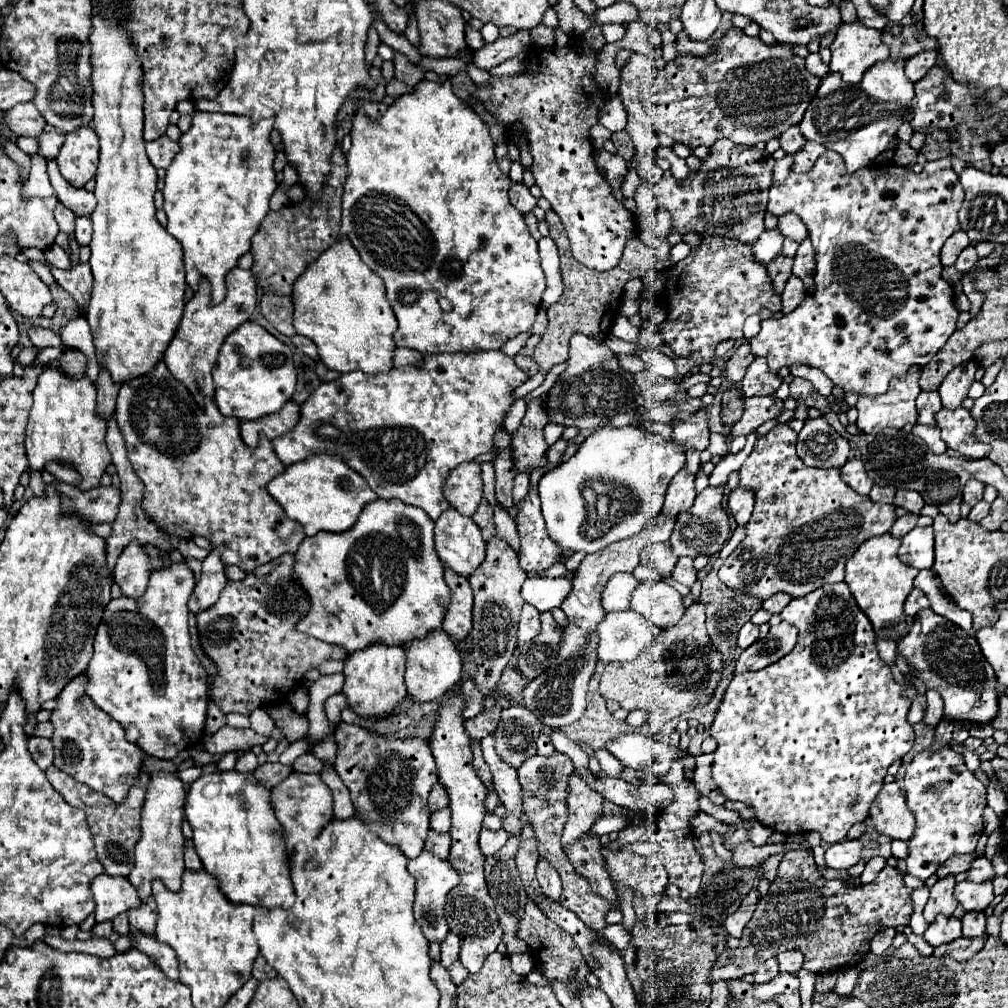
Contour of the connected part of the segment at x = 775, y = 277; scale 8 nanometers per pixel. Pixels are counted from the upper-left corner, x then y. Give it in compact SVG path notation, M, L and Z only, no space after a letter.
M780 254L778 258L774 258L774 262L770 262L768 266L768 274L774 282L774 290L780 294L784 290L786 280L792 276L792 256Z

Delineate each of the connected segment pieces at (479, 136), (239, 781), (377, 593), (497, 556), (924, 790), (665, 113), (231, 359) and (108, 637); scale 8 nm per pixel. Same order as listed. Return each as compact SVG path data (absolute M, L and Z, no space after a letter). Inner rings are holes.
M422 80L416 86L414 94L404 94L398 96L396 102L386 110L384 116L378 120L372 120L358 112L354 116L354 126L352 126L352 148L346 154L346 164L348 164L348 176L344 184L344 198L342 198L342 226L340 232L348 236L350 244L358 250L362 262L376 272L384 284L386 284L386 294L388 302L398 318L398 330L394 334L394 342L400 348L412 348L420 354L452 354L452 352L474 352L474 350L500 350L506 340L514 338L520 332L528 332L534 324L534 318L540 308L542 294L546 290L546 276L540 268L540 258L538 258L538 246L532 234L528 232L528 226L524 222L524 216L510 204L508 200L508 190L512 186L508 174L504 174L494 158L494 142L490 138L486 122L470 108L462 104L460 98L452 94L452 86L446 80L444 84L434 84L428 80ZM440 298L448 298L452 302L452 310L444 312L438 304Z
M212 772L202 774L186 796L186 820L194 836L194 850L208 874L218 880L222 894L234 904L264 908L290 908L294 888L284 852L284 832L278 824L270 790L256 782L254 774Z
M378 498L370 502L358 522L346 532L318 532L316 536L306 536L294 554L294 576L294 580L308 590L310 598L310 610L300 618L298 632L342 646L348 654L372 644L406 646L416 638L426 638L442 626L442 618L450 602L450 590L444 582L444 566L438 562L438 554L434 550L434 522L424 510L398 500ZM402 522L412 526L408 540L398 532Z
M492 536L486 542L486 560L470 576L470 586L474 592L474 630L470 634L472 658L476 662L474 682L486 696L490 696L496 688L502 670L508 666L516 648L518 618L524 606L524 600L520 596L524 580L526 572L518 564L518 552L508 546L508 542L502 542L498 536Z
M942 742L940 750L926 748L912 758L906 768L904 788L908 808L916 816L916 832L908 844L910 856L906 858L906 866L912 876L928 880L954 854L976 850L984 832L982 810L986 806L986 786L966 768L962 756L948 742Z
M732 28L722 38L718 38L712 48L716 54L702 58L692 54L678 54L658 72L650 88L650 114L656 132L664 132L692 150L696 146L712 146L720 138L730 138L742 146L754 146L758 142L768 142L770 138L780 138L788 126L800 124L810 98L814 98L818 90L820 78L806 70L804 58L798 58L790 44L776 42L774 46L766 46L760 38L746 36L740 28Z
M256 322L240 324L222 344L212 370L216 384L216 406L224 416L256 420L280 410L296 388L292 350Z
M188 564L164 566L150 574L148 590L142 598L118 598L104 608L102 622L94 638L94 656L88 664L86 696L110 714L126 730L126 740L136 742L152 758L172 760L180 750L200 742L206 726L206 700L208 700L208 674L202 662L196 658L190 632L188 632L188 598L196 586L194 574Z

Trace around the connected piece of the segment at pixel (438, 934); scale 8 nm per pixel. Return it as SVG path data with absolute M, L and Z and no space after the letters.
M424 850L418 858L408 860L408 872L414 876L416 880L416 898L414 898L414 916L422 926L422 932L428 940L438 940L442 942L442 938L446 938L448 934L448 924L444 918L444 902L446 902L446 894L458 886L458 872L450 866L448 860L436 858L434 854L430 854L428 850Z

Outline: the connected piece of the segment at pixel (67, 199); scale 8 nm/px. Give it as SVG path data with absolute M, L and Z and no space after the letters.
M48 160L48 176L50 176L52 188L56 190L58 200L60 200L68 210L72 210L76 216L90 216L90 214L94 212L94 206L96 206L94 194L88 192L88 190L84 190L84 188L74 188L74 186L70 186L70 184L62 178L56 160Z

